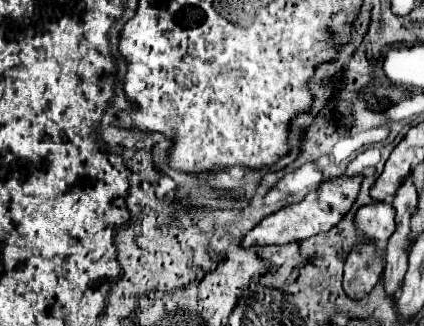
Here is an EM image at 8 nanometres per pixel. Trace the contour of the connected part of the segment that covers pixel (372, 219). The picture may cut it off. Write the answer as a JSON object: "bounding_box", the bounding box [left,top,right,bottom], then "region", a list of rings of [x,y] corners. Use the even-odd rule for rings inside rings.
{"bounding_box":[355,203,395,241],"region":[[[371,203],[355,213],[355,227],[369,239],[387,241],[395,231],[395,213],[389,203]]]}

